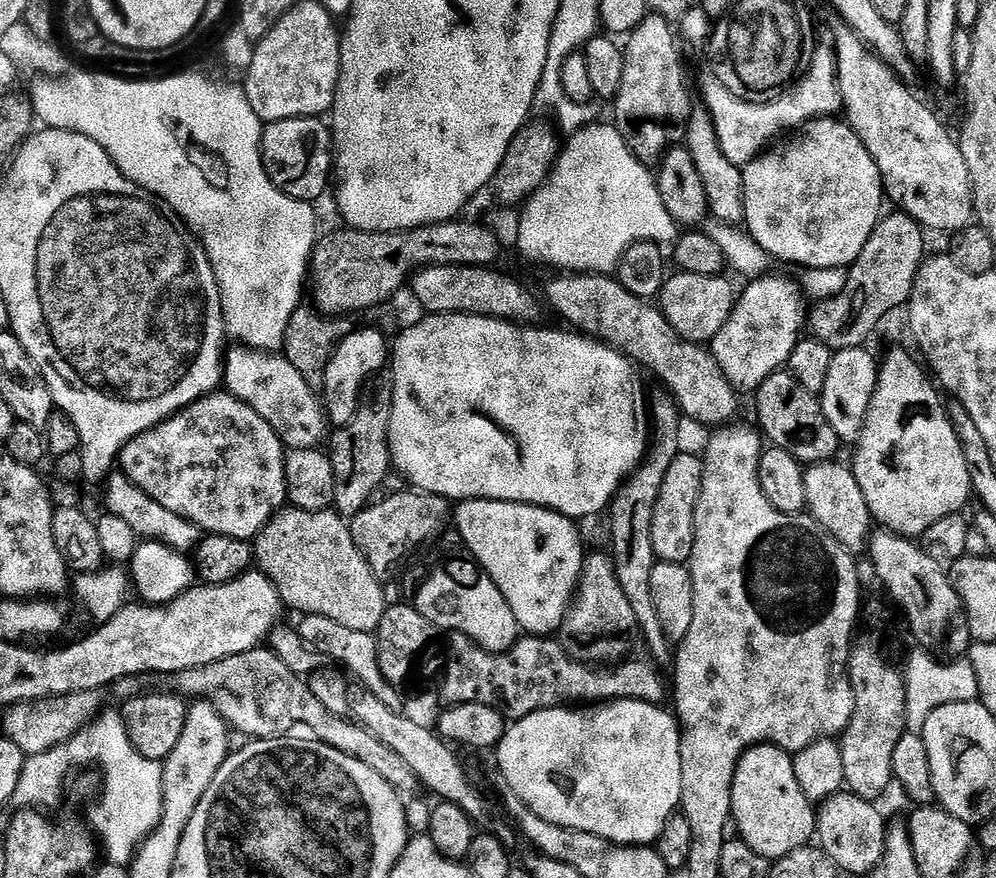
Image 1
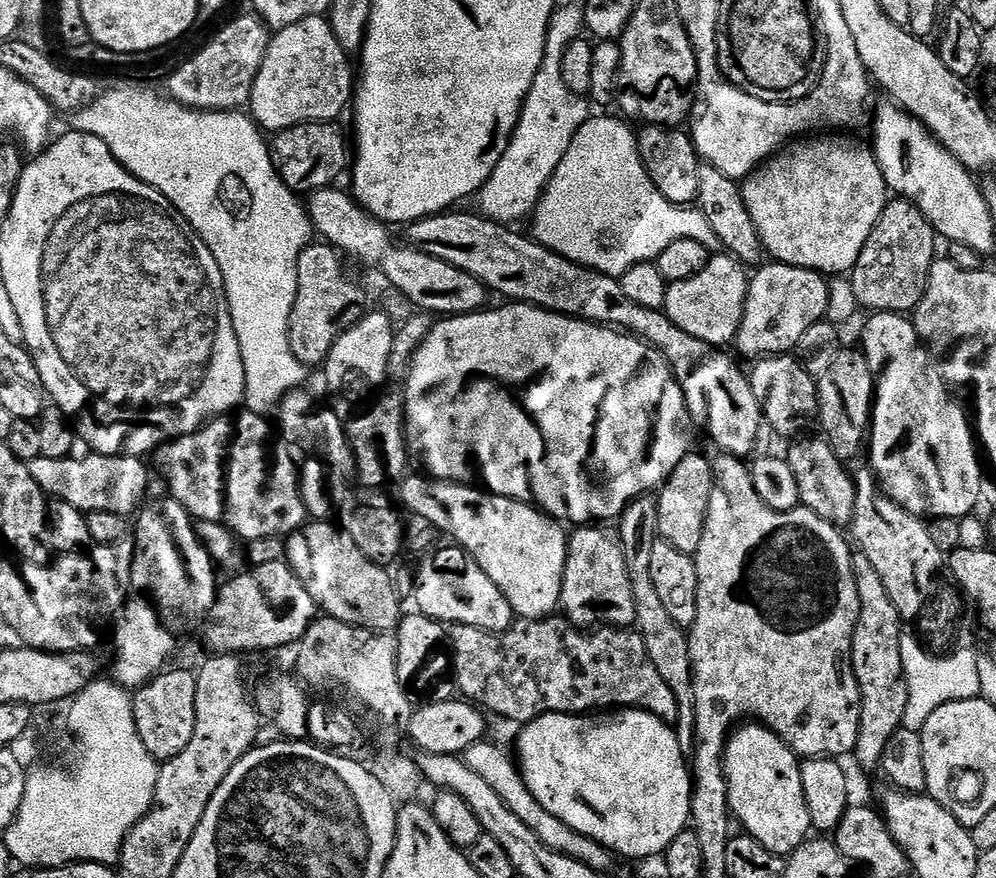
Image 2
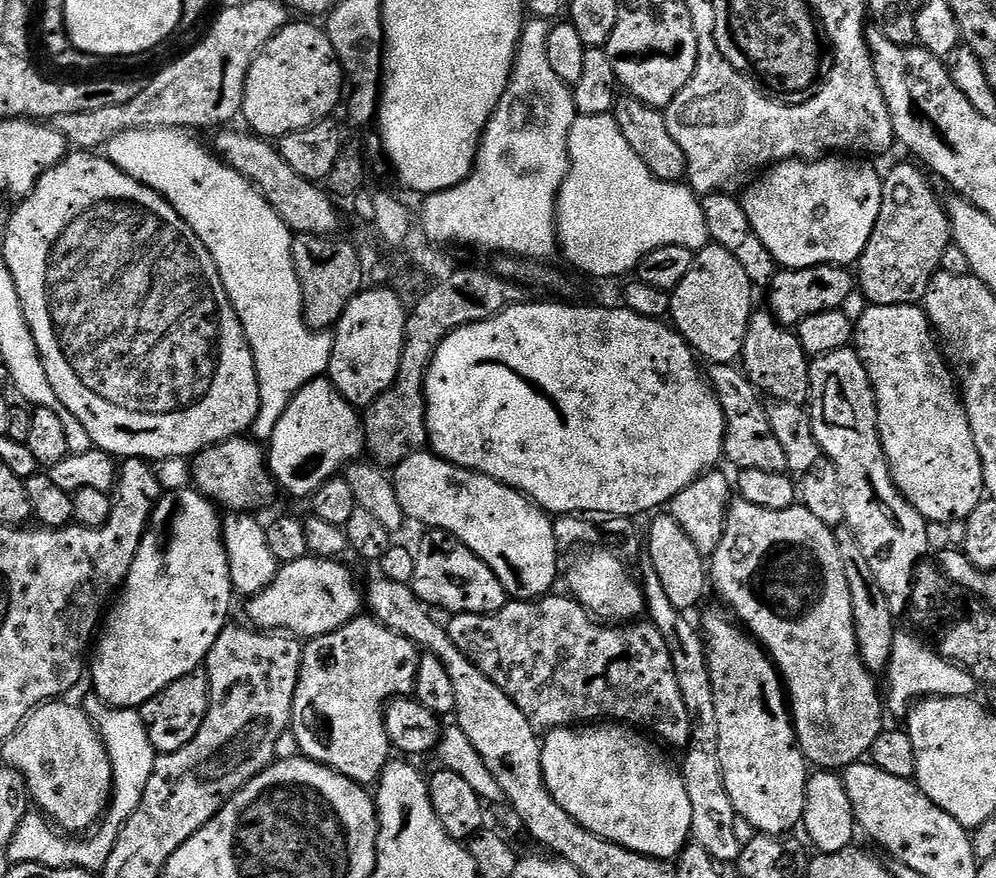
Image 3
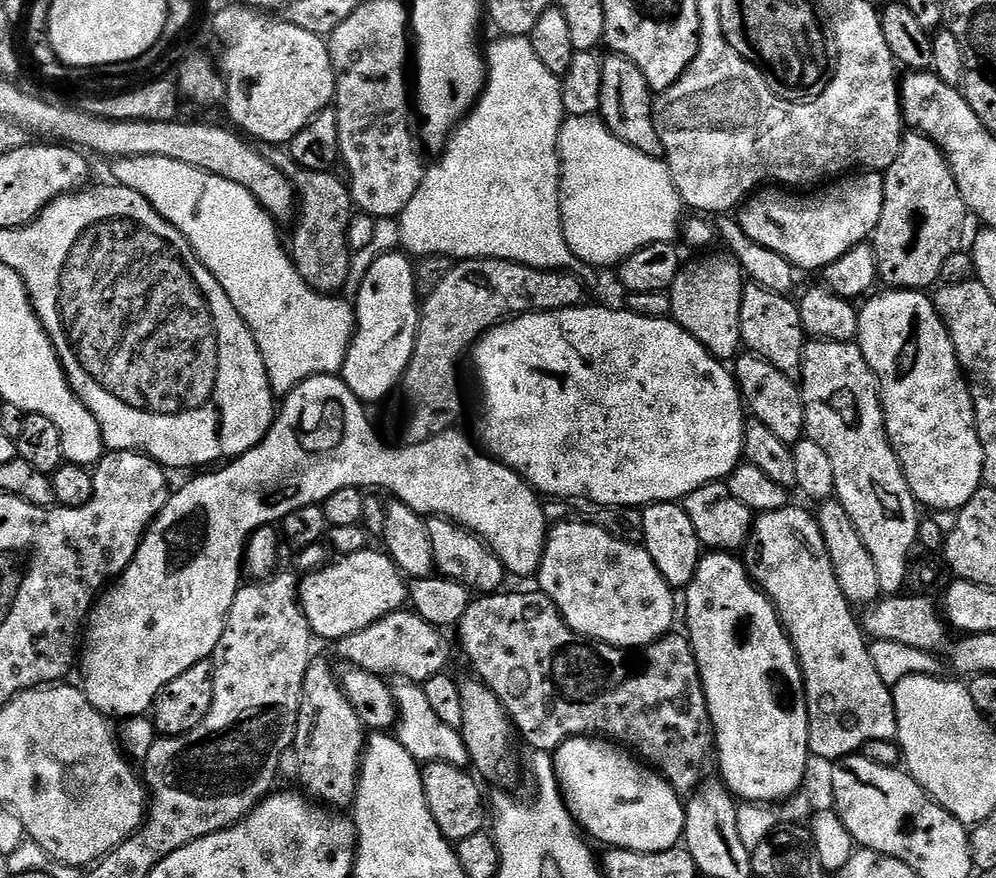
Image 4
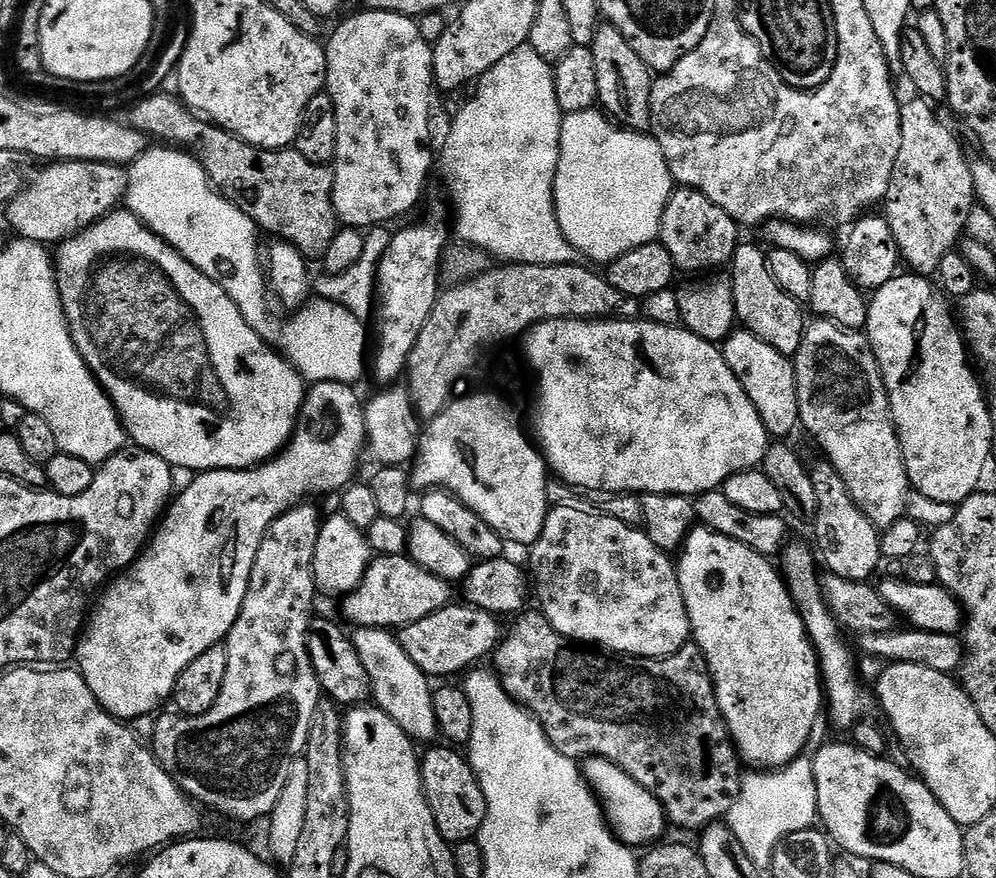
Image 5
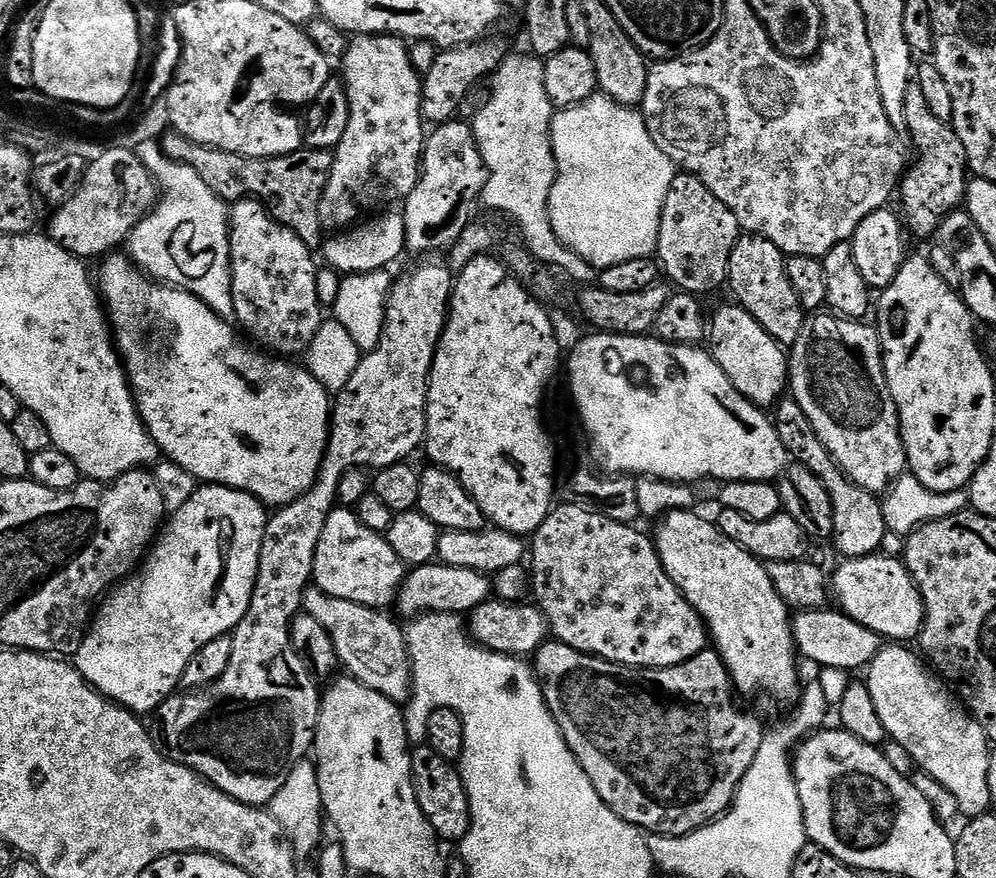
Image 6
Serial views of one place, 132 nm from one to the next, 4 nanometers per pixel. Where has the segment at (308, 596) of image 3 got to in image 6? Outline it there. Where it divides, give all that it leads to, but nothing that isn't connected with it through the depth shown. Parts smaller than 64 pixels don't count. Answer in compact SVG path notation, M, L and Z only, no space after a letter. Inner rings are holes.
M433 562L415 565L405 575L394 604L395 607L400 607L401 614L408 616L407 618L415 618L426 612L468 614L473 608L489 599L493 592L493 581L478 569L459 568Z

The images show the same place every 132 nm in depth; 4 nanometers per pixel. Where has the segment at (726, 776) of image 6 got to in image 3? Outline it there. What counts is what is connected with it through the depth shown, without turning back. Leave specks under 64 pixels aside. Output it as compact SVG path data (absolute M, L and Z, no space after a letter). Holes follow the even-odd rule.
M556 595L542 596L539 600L509 599L508 604L494 614L455 614L446 624L450 642L454 642L498 690L508 695L537 733L547 734L553 728L584 726L589 722L623 722L651 734L657 741L665 740L672 748L687 748L692 723L682 702L682 692L678 690L666 638L658 634L651 622L609 626L595 619L571 595Z

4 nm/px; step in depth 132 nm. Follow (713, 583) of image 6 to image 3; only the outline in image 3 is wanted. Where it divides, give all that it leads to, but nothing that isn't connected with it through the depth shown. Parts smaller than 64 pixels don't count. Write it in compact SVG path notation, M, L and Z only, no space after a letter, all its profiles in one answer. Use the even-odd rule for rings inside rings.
M712 608L705 614L702 635L708 653L710 682L714 686L714 706L718 710L718 754L722 758L726 794L730 794L730 802L734 802L736 814L746 818L757 833L782 836L791 833L791 828L801 827L810 765L796 740L796 725L792 723L784 682L776 665L751 635L720 608Z

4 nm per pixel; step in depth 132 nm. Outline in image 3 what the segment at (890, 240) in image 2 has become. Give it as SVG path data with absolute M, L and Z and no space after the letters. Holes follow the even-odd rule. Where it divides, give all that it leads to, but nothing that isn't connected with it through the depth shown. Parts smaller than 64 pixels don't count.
M896 164L889 170L888 176L886 172L883 177L882 210L878 210L874 234L870 234L870 242L866 242L866 250L858 261L858 288L872 306L919 305L928 293L930 282L940 271L942 254L946 254L952 243L952 223L948 221L945 201L940 201L939 194L932 189L929 173L923 167L912 164Z

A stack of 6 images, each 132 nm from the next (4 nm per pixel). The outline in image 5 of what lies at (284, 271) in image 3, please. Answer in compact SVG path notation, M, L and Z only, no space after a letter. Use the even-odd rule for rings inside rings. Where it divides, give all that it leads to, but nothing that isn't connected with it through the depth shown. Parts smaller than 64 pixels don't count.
M168 146L149 147L148 151L143 152L133 164L127 165L124 200L127 211L134 213L159 240L164 240L190 266L198 269L202 275L213 280L222 289L234 302L234 306L238 306L242 318L248 325L269 344L275 346L280 355L299 370L305 381L356 386L356 383L363 378L364 372L366 376L365 321L350 314L337 304L335 299L309 299L304 307L297 308L294 314L287 317L288 321L284 325L272 320L271 314L268 313L270 300L266 295L260 263L262 248L259 243L256 245L256 236L258 237L256 223L213 188L204 173L204 168L190 154L182 150L173 150Z

